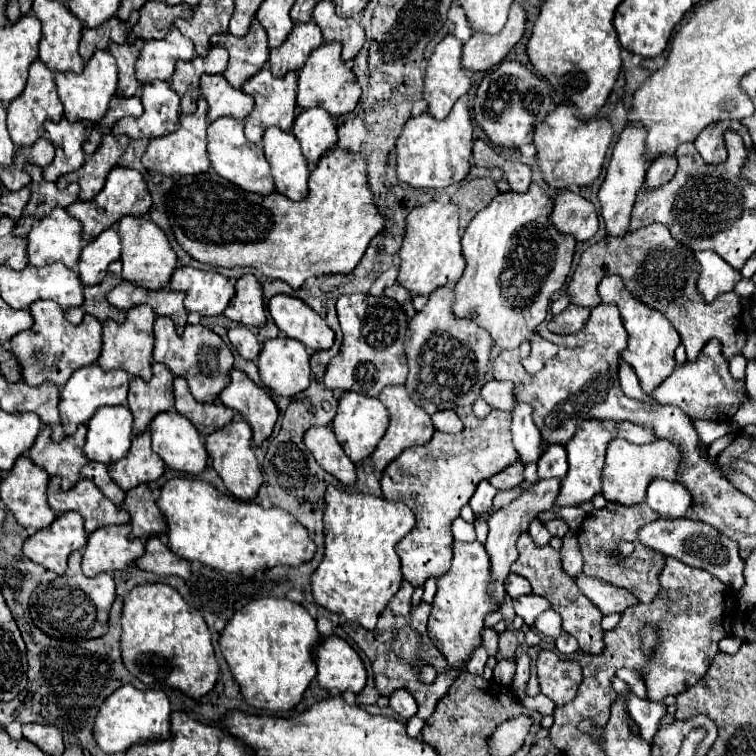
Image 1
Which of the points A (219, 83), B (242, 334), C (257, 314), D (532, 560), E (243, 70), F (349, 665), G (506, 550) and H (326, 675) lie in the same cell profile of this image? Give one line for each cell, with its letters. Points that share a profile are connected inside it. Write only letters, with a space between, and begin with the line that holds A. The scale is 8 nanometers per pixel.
A
B
C
D
E
F H
G

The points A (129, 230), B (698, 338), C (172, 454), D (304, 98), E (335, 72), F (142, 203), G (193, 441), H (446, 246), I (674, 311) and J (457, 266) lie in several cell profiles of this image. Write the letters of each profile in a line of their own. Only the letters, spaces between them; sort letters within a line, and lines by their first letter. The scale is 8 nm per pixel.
A
B I
C G
D E
F
H J

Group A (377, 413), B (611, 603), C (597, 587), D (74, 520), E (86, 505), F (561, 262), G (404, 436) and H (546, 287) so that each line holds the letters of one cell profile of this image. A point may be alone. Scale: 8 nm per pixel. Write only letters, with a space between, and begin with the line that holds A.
A
B C
D
E
F H
G

